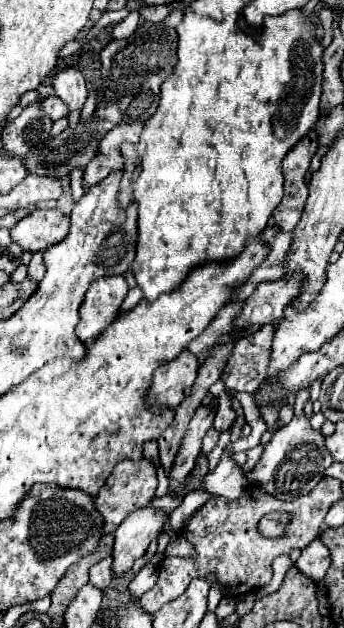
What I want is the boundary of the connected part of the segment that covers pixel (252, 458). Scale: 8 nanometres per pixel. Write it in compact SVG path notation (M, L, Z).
M258 444L254 448L247 451L247 461L241 466L241 470L244 474L250 471L259 461L263 452L264 446Z

